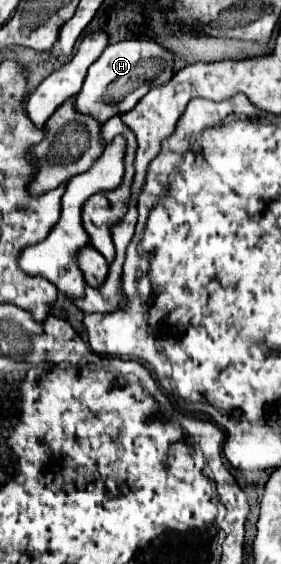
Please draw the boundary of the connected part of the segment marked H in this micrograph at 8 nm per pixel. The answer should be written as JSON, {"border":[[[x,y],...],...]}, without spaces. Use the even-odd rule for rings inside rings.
{"border":[[[120,41],[108,45],[90,65],[84,87],[76,95],[74,107],[78,113],[104,125],[110,117],[130,111],[152,87],[166,83],[172,77],[172,63],[172,55],[154,41]]]}

